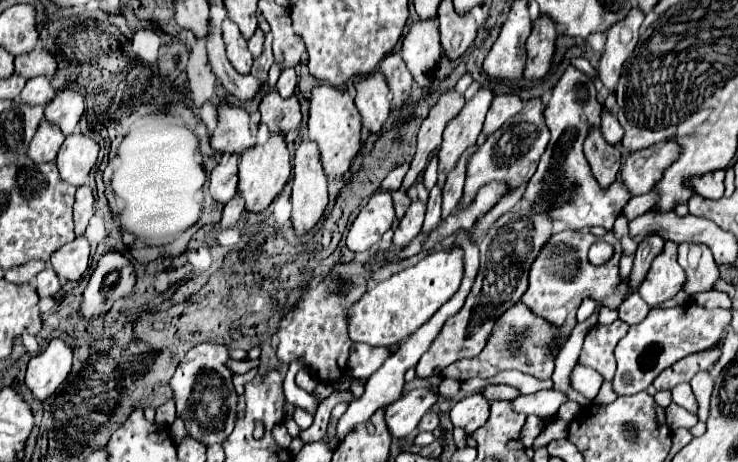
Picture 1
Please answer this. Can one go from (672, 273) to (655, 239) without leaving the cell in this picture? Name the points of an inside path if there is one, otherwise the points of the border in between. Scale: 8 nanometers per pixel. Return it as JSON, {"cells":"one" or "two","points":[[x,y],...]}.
{"cells":"two","points":[[635,290],[640,287],[640,284],[643,284],[655,257],[663,252],[668,240]]}

